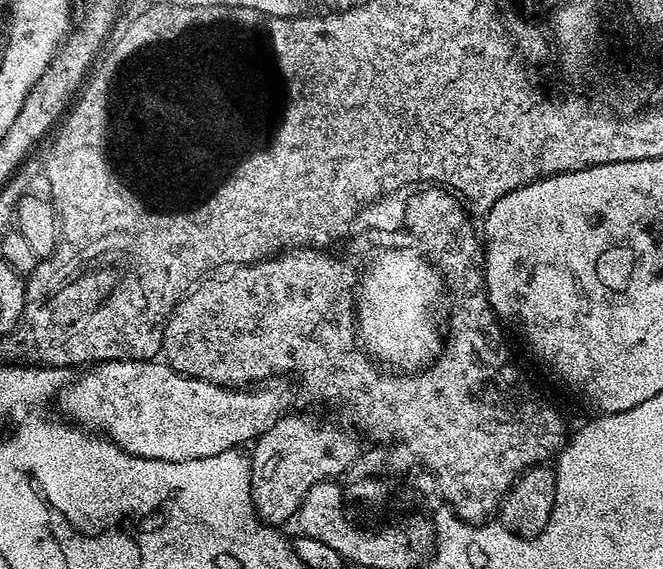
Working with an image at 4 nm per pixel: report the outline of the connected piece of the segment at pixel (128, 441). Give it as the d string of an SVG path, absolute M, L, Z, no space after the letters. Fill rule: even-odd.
M155 359L104 360L85 367L81 372L84 373L73 384L65 383L59 393L65 414L73 416L68 418L85 429L103 434L117 448L132 456L157 462L183 464L194 458L210 458L237 446L244 446L240 444L247 440L248 443L255 441L257 436L270 430L270 426L274 426L282 412L280 406L284 394L276 382L268 382L263 386L223 388L220 384L184 376L169 368L167 363L157 362Z

